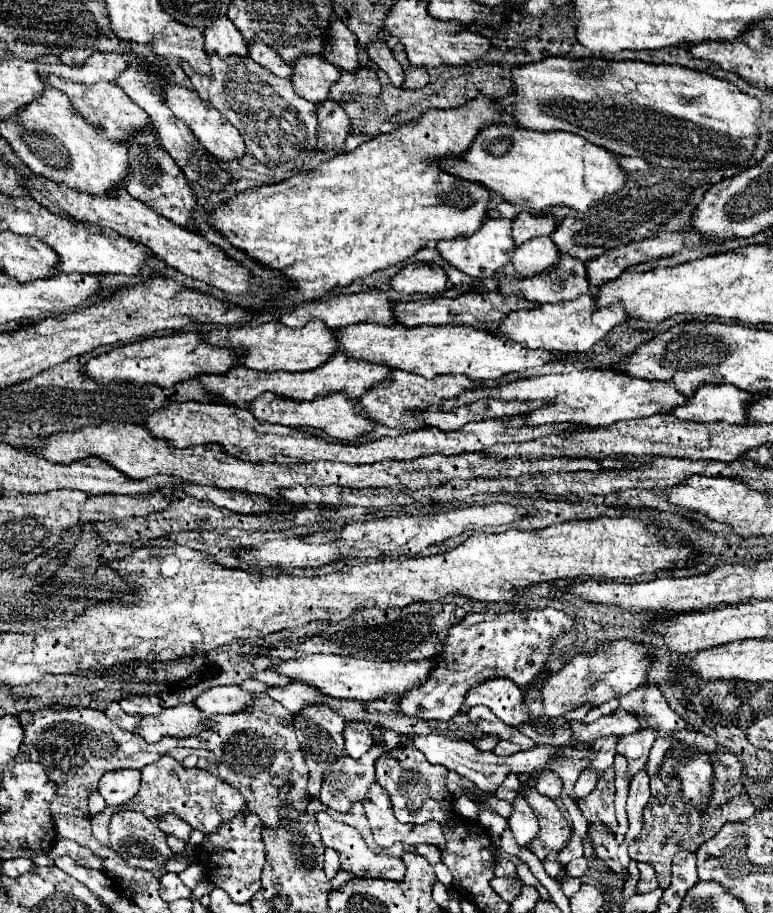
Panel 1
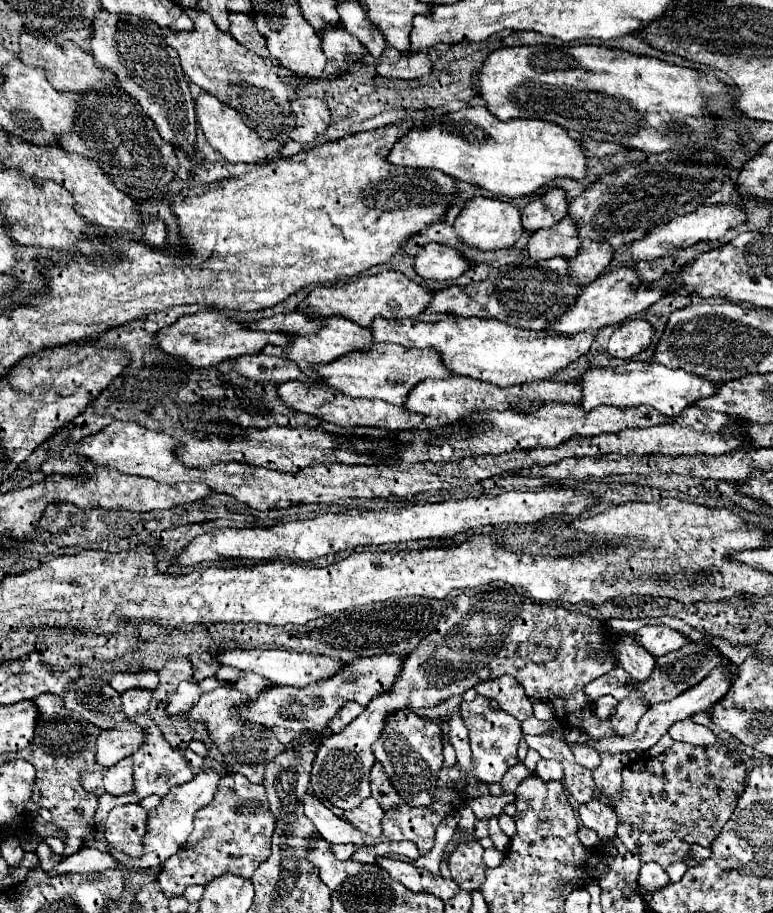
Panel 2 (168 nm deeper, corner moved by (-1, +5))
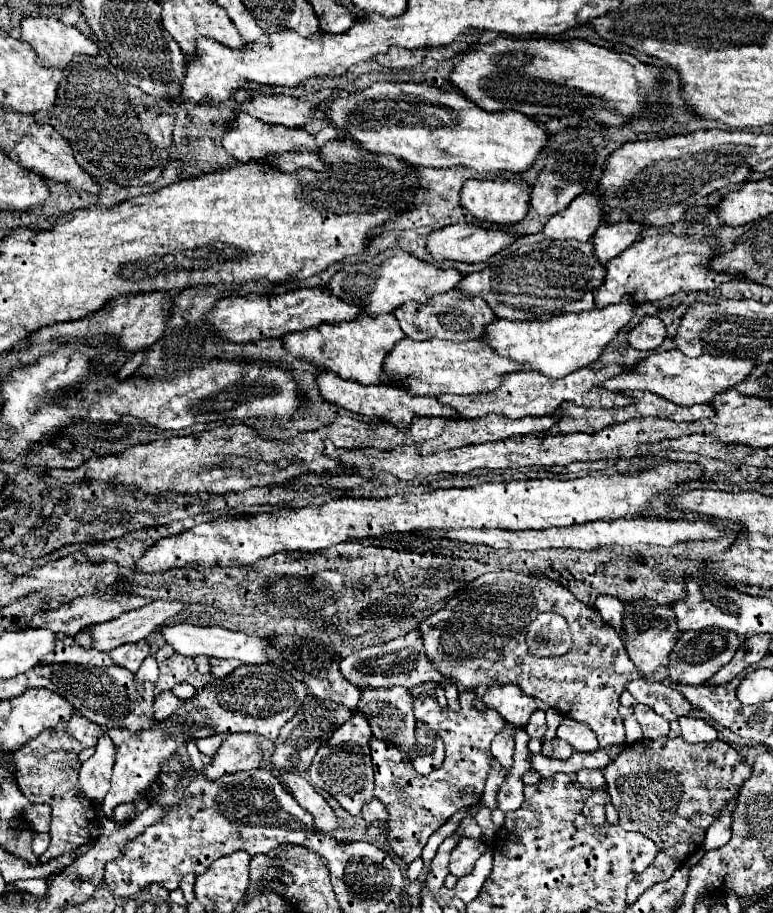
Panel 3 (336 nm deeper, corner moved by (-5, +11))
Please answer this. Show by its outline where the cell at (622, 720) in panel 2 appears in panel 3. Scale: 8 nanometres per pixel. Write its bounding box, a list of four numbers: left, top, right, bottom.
[622,599,682,683]

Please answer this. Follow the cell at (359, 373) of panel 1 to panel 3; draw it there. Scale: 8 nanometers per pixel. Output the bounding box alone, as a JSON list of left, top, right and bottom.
[384,339,526,395]

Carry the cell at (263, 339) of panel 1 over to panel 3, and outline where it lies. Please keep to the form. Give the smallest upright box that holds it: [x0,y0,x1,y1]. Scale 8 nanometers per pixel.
[282,315,404,385]

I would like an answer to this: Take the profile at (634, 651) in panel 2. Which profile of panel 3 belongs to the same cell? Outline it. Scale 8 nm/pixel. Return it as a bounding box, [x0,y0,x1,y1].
[592,595,624,639]

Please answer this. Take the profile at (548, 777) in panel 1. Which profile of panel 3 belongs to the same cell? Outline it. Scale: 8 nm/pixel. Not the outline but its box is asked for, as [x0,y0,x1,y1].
[542,739,574,759]

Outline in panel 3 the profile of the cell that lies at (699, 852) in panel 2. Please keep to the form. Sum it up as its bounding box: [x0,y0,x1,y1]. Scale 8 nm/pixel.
[702,799,736,851]

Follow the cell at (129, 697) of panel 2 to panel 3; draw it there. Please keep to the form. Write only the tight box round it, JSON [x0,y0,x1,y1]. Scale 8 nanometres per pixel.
[136,655,158,683]

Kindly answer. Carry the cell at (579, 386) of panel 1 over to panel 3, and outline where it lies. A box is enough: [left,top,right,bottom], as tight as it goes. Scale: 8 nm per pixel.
[604,349,756,405]

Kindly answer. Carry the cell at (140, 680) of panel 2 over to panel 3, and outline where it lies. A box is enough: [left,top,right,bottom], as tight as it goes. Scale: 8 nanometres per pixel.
[108,641,150,673]

